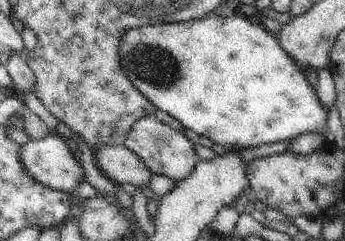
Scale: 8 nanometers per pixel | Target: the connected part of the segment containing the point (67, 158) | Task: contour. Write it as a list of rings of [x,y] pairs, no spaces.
[[[57,134],[31,140],[21,147],[20,160],[36,182],[71,193],[85,180],[79,155]]]

